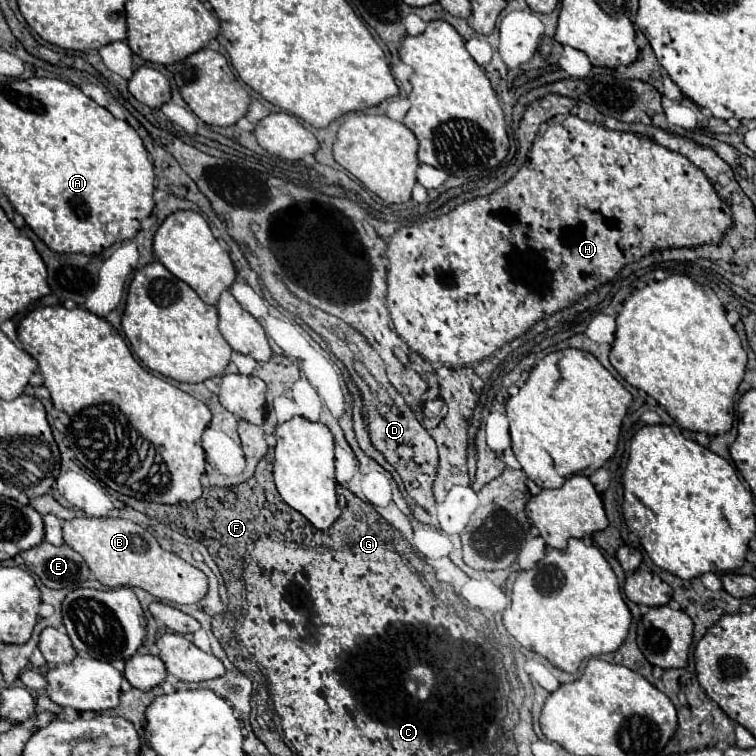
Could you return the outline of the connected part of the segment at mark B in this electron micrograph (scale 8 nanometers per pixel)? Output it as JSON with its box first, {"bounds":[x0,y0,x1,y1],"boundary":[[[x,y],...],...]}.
{"bounds":[64,518,208,604],"boundary":[[[72,518],[64,522],[64,542],[86,560],[96,580],[108,588],[138,586],[158,600],[176,604],[194,604],[208,592],[208,578],[202,570],[194,568],[174,552],[162,550],[158,540],[132,520]]]}

